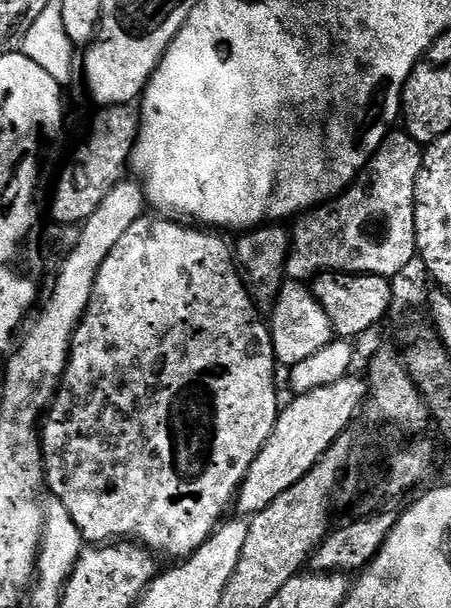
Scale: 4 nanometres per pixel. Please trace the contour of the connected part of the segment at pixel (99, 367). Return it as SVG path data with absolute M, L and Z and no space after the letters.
M162 214L150 215L154 216L139 216L124 234L120 234L120 240L112 246L94 278L90 301L74 329L62 381L58 383L58 391L48 405L40 428L42 466L46 470L45 487L50 488L49 495L72 514L72 522L76 522L87 545L106 546L129 538L159 557L189 558L214 535L223 519L221 516L235 503L238 489L246 481L254 459L262 453L274 433L280 411L278 380L274 377L274 343L267 321L258 317L260 309L242 281L231 245L225 244L217 231L191 226Z

